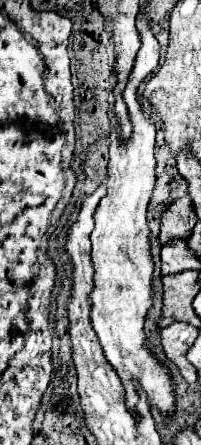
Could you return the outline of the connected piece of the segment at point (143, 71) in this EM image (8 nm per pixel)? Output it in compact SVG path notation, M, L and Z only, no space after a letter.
M145 19L137 21L141 33L141 49L137 51L135 65L129 73L127 87L123 91L123 99L129 109L129 119L133 125L131 139L121 145L117 137L117 119L111 119L111 147L109 147L109 183L107 195L95 209L95 229L91 233L91 261L93 261L93 291L91 299L91 325L99 337L103 353L107 361L119 373L125 389L127 389L127 405L135 407L137 395L131 385L131 379L137 377L141 387L151 395L153 405L167 417L173 411L175 397L171 379L167 369L151 355L145 347L143 321L153 301L151 277L153 277L153 261L149 255L149 227L147 227L147 205L151 199L151 191L155 187L155 125L143 117L141 105L137 101L139 83L157 67L159 63L159 43Z

